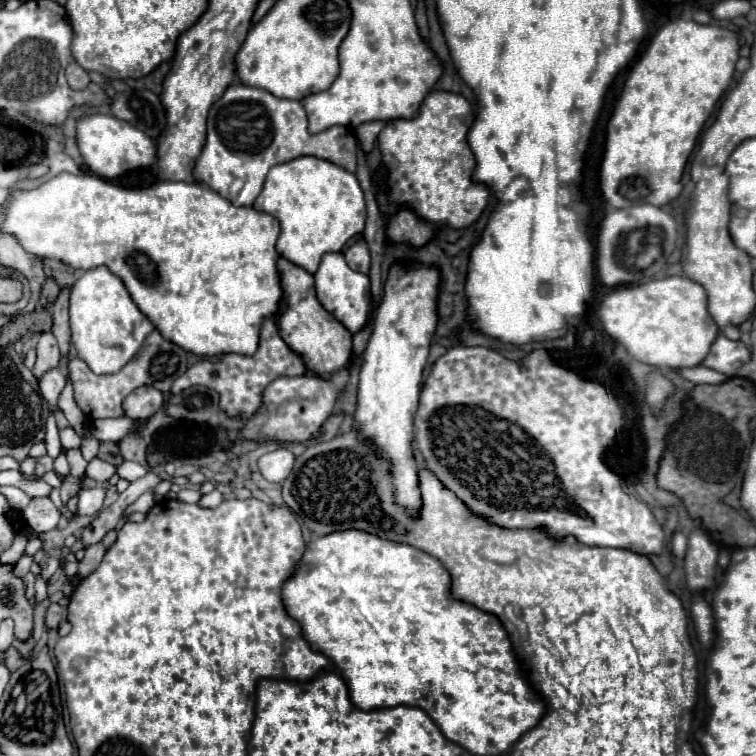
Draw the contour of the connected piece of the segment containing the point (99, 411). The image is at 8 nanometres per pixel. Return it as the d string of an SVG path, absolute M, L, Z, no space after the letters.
M154 330L142 344L140 352L116 374L108 374L108 376L98 376L94 374L80 358L74 358L70 360L68 364L68 378L72 382L72 388L74 388L74 400L76 404L80 406L80 410L84 412L86 420L94 420L94 418L118 418L124 414L122 410L122 400L138 386L144 386L144 384L154 384L160 392L170 392L170 386L172 382L182 376L186 372L188 364L186 364L186 352L164 340L162 334L158 330Z

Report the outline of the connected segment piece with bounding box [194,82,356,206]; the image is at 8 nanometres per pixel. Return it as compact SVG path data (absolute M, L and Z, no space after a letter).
M234 82L208 112L208 136L196 164L196 180L224 196L234 206L252 206L268 170L298 156L316 156L356 172L356 138L350 128L332 126L320 134L308 132L308 118L300 102L282 100L262 88Z

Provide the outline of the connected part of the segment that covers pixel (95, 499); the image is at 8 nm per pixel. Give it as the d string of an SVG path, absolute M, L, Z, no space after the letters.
M86 488L78 494L78 514L80 516L94 516L102 510L106 496L106 488Z

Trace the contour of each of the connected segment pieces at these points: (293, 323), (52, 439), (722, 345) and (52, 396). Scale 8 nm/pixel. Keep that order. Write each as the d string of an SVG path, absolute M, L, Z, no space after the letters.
M278 258L276 266L282 284L282 310L278 314L280 334L296 354L304 356L308 370L314 370L322 378L328 378L332 376L332 372L336 372L336 368L344 368L344 364L350 364L352 334L316 300L312 274L304 272L300 266L284 258Z
M54 414L48 416L48 424L46 424L46 450L50 458L58 458L62 454L62 446L60 446L60 438L58 438L58 428L54 422Z
M718 336L712 342L710 352L702 360L700 366L706 366L706 368L712 368L716 372L734 376L736 370L748 360L750 360L750 350L742 342L734 342L734 340L728 340L726 336Z
M58 368L50 370L48 374L44 374L44 376L40 378L40 394L48 400L48 404L50 404L52 410L56 408L58 396L60 396L60 392L64 390L64 386L66 386L66 376L64 376Z

